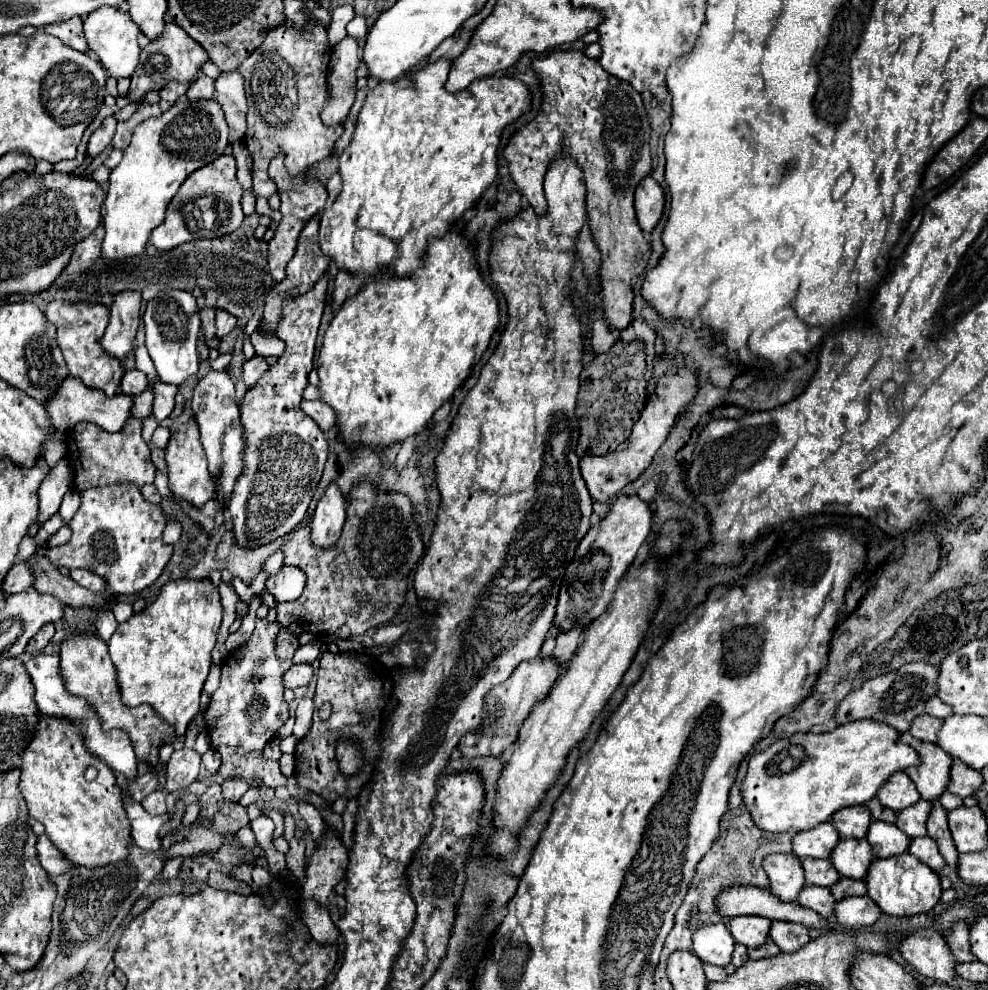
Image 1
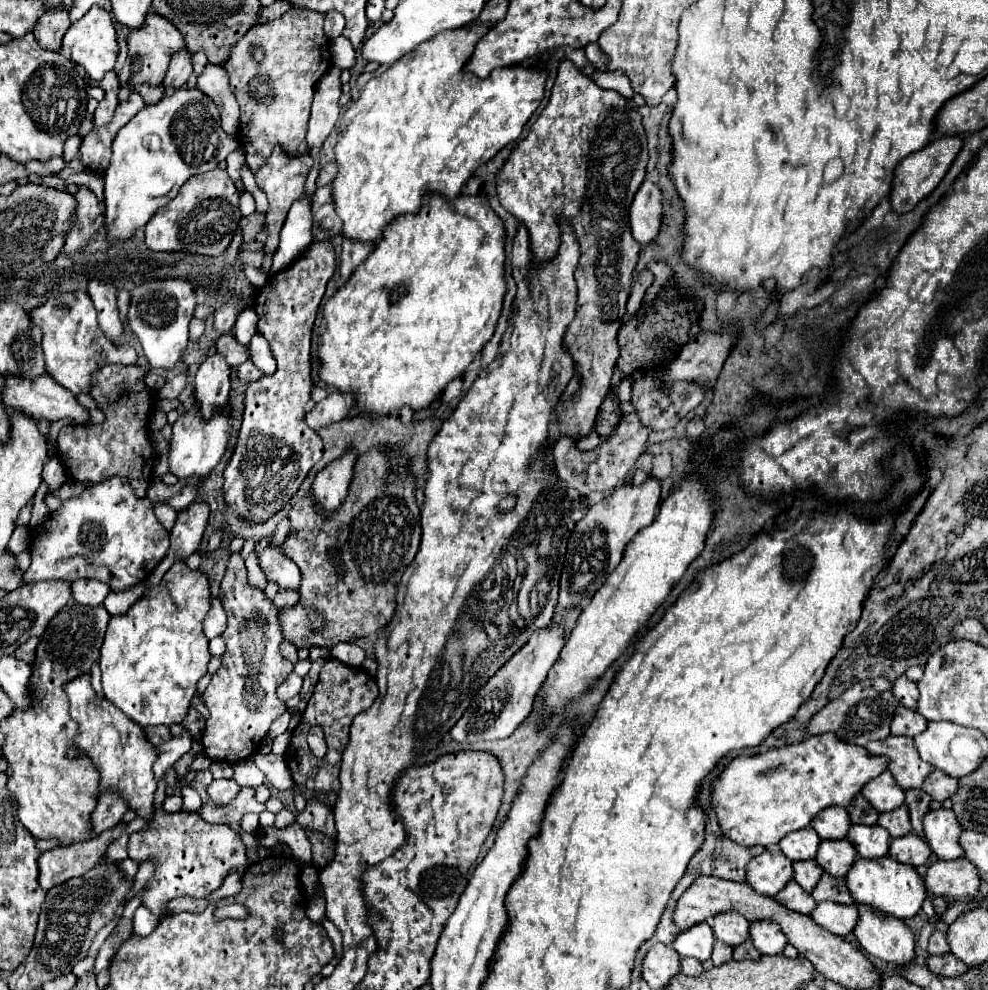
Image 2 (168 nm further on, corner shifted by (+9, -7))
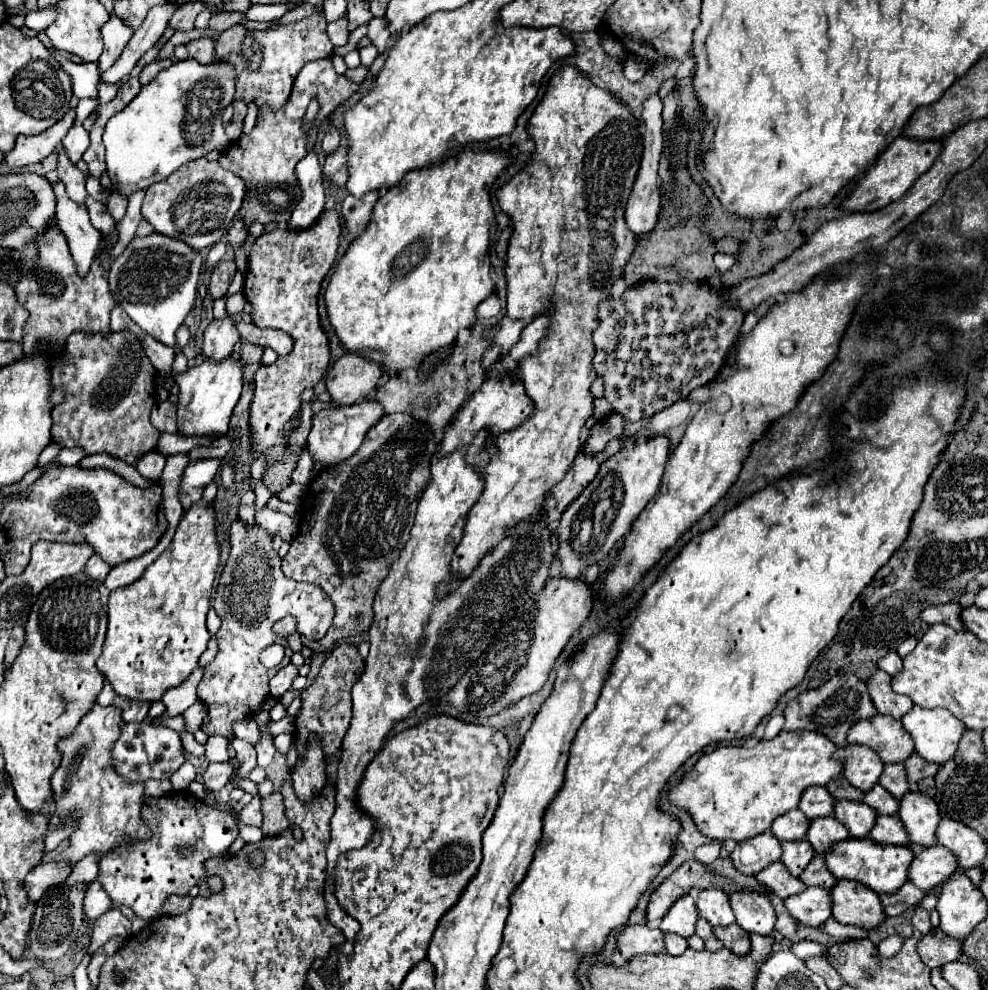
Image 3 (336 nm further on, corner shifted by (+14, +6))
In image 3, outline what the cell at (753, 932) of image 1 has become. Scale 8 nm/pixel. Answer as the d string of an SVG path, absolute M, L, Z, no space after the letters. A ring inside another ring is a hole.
M703 890L697 900L699 914L711 926L729 926L735 922L733 908L729 904L729 894L723 890Z

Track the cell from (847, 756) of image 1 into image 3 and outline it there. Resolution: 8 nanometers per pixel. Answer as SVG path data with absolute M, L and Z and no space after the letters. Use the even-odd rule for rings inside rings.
M797 730L797 732L779 732L773 740L761 740L753 748L745 746L719 746L709 754L703 754L699 762L693 766L689 774L683 776L681 784L677 784L669 792L669 800L683 810L691 812L695 818L697 828L713 838L713 840L727 840L733 838L737 842L749 840L765 830L771 828L771 822L789 812L799 808L799 798L809 786L827 786L831 780L843 774L843 762L835 760L833 754L839 750L825 734L809 732L809 730Z

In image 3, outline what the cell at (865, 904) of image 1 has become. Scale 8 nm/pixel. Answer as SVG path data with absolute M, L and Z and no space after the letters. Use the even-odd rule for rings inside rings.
M821 886L807 888L805 892L787 898L785 908L797 922L813 926L813 928L819 928L833 914L831 890L821 888Z

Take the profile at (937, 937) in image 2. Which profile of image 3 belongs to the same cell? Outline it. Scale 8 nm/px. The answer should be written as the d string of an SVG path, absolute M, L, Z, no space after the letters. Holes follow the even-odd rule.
M915 908L915 914L913 914L913 926L915 930L919 930L921 934L929 934L933 930L931 922L929 922L929 912L923 910L923 908Z

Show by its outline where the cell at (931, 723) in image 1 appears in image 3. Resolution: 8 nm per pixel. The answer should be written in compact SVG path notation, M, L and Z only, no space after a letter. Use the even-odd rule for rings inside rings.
M877 670L877 674L869 678L867 686L879 714L889 714L895 720L901 720L913 708L913 702L909 698L891 690L889 676L883 670Z

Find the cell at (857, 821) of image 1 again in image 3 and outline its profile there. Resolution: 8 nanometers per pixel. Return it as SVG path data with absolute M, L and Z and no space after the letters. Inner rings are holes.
M811 786L809 790L805 790L805 794L801 796L799 802L801 812L813 820L813 818L825 818L833 814L835 808L835 798L821 786Z

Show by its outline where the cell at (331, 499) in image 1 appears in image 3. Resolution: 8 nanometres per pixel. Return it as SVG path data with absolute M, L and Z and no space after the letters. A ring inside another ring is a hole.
M377 402L337 406L337 408L321 410L319 414L315 414L313 416L313 428L311 428L309 438L307 438L309 454L311 454L313 462L327 468L327 466L337 466L345 460L349 460L359 450L369 426L373 426L373 422L377 422L381 416L383 416L381 406L377 406Z

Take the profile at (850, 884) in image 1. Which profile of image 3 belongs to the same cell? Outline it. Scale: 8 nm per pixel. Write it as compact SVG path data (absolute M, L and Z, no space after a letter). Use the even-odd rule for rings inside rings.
M815 856L811 860L811 864L803 870L803 874L799 876L807 886L823 886L823 888L833 888L837 884L837 878L827 870L825 858L823 856Z

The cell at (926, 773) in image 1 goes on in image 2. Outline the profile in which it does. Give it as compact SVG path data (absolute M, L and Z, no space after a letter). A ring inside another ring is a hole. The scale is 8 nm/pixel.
M888 735L882 741L866 743L866 751L868 755L880 753L888 757L888 769L902 789L920 789L926 775L932 771L932 767L920 759L910 737Z

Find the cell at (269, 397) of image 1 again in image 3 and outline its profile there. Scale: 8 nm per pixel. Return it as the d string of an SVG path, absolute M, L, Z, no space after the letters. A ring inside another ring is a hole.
M327 210L305 230L275 230L263 234L257 238L249 254L243 294L253 306L253 324L257 328L283 330L293 338L293 350L287 356L279 356L275 364L259 366L255 372L255 390L249 412L251 454L255 458L265 458L267 468L277 462L285 462L291 456L289 440L301 424L301 394L303 390L317 386L329 366L329 344L319 326L317 294L321 280L337 256L339 236L339 214L335 210ZM285 424L293 424L293 430L283 432Z

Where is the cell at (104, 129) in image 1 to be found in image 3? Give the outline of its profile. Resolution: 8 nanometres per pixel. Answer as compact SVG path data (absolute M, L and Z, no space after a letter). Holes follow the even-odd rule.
M111 16L109 22L103 26L103 42L105 42L105 52L101 54L97 66L99 66L99 74L103 74L105 70L109 70L115 60L121 56L125 44L131 40L133 30L129 30L129 26L121 24L121 18Z

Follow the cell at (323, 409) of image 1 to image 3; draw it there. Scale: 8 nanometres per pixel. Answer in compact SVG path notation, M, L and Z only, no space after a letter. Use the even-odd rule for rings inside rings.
M343 354L327 372L327 392L335 404L357 404L373 394L383 368L355 354Z

